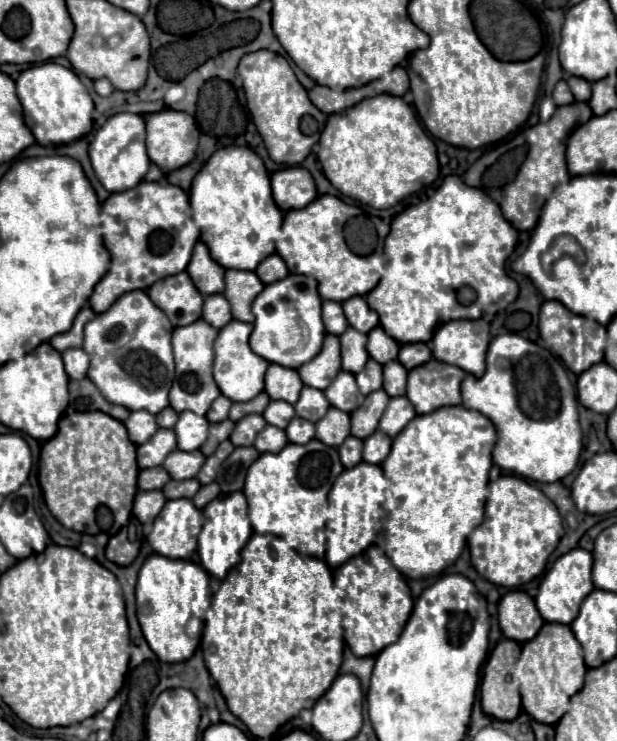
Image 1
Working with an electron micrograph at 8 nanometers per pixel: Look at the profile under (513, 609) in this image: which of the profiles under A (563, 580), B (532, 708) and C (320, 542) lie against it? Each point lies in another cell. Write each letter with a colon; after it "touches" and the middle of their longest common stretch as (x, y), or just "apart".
A: touches (538, 610)
B: touches (534, 636)
C: apart

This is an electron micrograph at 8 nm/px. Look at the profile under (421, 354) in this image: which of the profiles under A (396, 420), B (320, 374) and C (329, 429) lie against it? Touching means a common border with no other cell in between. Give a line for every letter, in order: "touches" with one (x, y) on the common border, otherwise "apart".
A: apart
B: apart
C: apart

